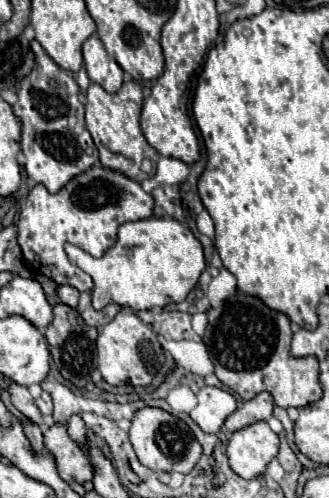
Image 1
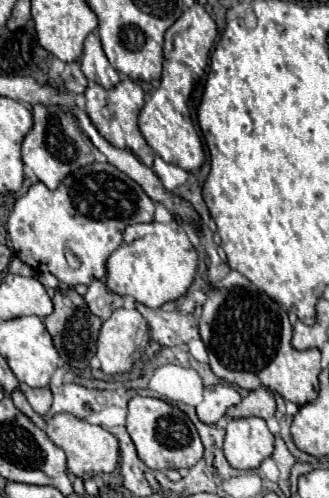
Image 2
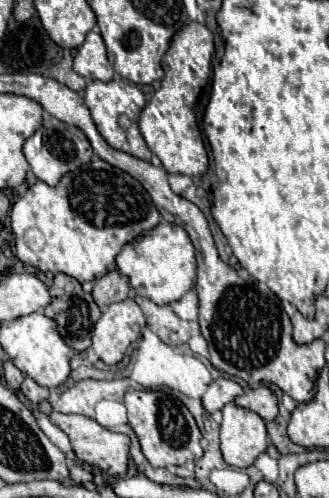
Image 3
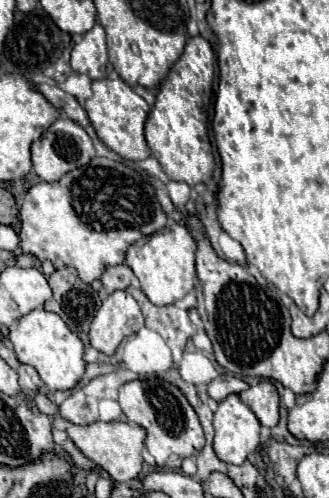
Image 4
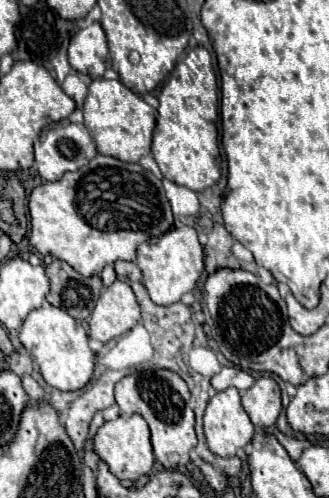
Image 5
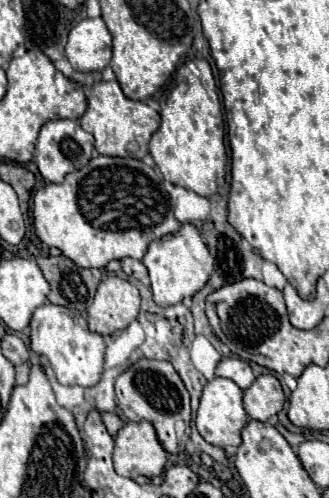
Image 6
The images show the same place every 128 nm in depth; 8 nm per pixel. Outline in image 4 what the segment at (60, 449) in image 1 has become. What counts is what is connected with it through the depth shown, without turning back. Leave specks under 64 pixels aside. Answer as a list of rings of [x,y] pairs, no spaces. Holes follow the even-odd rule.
[[[34,392],[34,394],[30,394],[30,396],[32,396],[34,404],[38,406],[38,410],[42,410],[50,420],[54,420],[54,416],[56,416],[56,412],[58,412],[58,406],[56,406],[44,392]],[[94,422],[90,426],[68,424],[68,436],[86,458],[94,460],[116,482],[130,482],[140,476],[144,466],[142,450],[144,450],[146,432],[138,424],[130,424],[130,422]]]

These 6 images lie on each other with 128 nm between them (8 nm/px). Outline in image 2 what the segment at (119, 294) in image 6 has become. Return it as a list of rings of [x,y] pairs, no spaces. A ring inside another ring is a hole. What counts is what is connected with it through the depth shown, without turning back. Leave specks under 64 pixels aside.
[[[118,308],[116,312],[112,312],[112,316],[108,320],[102,322],[102,328],[98,334],[96,356],[102,364],[102,370],[106,374],[128,372],[132,368],[132,364],[144,356],[144,348],[146,348],[148,340],[150,340],[148,338],[148,324],[146,324],[144,316],[136,308]]]

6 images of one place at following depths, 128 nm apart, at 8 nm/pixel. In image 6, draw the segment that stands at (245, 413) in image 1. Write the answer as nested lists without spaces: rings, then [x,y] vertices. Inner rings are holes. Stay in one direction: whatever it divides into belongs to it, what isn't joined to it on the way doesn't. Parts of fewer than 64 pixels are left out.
[[[262,374],[254,380],[254,384],[244,390],[244,410],[250,418],[268,422],[274,420],[276,414],[282,410],[286,398],[282,386],[276,376]]]

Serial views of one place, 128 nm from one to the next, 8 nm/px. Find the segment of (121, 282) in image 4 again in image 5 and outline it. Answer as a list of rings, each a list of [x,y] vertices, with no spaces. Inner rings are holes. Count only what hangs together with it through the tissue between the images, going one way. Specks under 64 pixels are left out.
[[[118,260],[114,266],[116,266],[116,274],[120,278],[126,278],[126,280],[140,280],[142,278],[142,272],[140,272],[140,268],[134,262]]]

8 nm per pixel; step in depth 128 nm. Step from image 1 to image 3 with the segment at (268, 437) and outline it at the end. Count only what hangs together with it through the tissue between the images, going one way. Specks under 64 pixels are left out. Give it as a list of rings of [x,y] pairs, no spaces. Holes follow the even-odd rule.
[[[226,404],[222,408],[220,424],[220,450],[224,462],[234,468],[252,466],[254,460],[266,452],[268,434],[264,420],[246,408]]]

